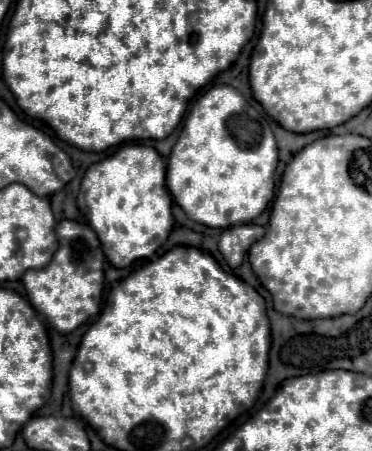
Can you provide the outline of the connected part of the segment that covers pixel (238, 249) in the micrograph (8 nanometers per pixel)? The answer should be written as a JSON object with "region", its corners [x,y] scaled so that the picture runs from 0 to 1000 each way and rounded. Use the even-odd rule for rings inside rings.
{"region":[[[629,499],[629,503],[613,503],[591,521],[586,552],[597,570],[608,574],[608,583],[629,596],[651,588],[656,565],[667,561],[672,543],[694,534],[704,521],[710,521],[710,503],[699,499]]]}

